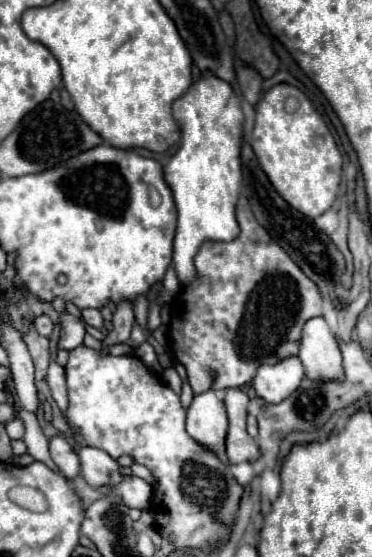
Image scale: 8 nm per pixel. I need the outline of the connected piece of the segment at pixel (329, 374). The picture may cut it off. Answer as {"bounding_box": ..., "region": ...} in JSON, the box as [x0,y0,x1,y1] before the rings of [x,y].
{"bounding_box":[298,317,344,381],"region":[[[314,317],[304,323],[298,357],[306,369],[306,377],[312,381],[344,379],[338,341],[324,317]]]}

